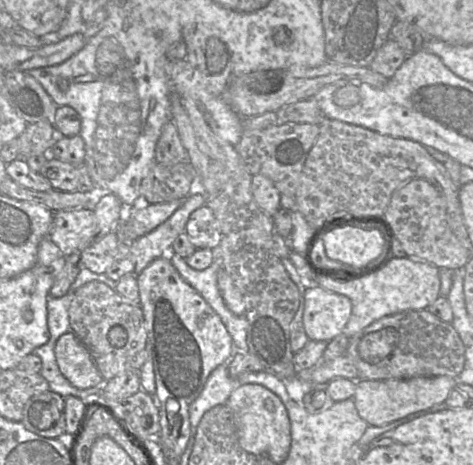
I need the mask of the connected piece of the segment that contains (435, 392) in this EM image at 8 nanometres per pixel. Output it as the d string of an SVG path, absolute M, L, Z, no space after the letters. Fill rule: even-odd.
M449 376L410 379L357 380L353 397L359 416L371 426L384 426L410 414L444 403L455 389L457 378Z

